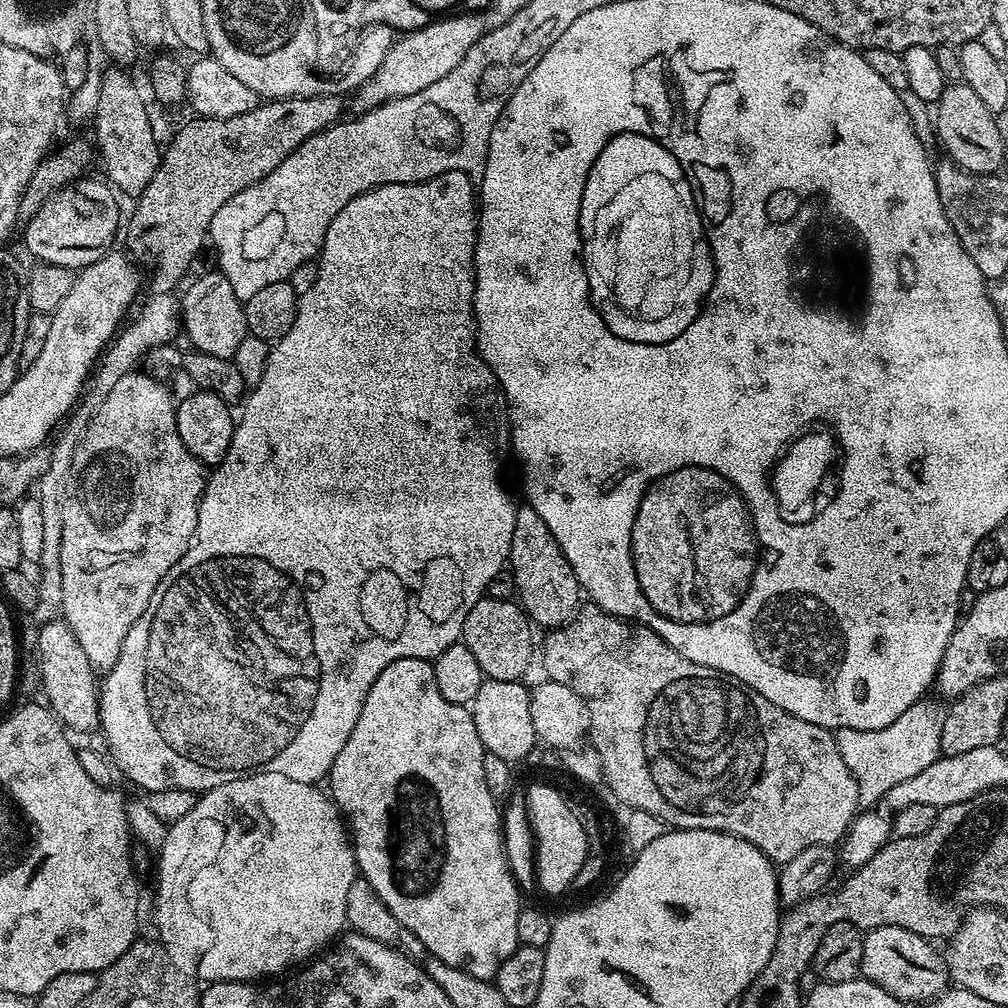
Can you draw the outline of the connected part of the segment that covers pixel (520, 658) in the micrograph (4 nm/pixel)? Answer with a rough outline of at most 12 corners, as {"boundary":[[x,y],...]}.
{"boundary":[[485,594],[462,643],[487,679],[520,680],[532,660],[528,613]]}

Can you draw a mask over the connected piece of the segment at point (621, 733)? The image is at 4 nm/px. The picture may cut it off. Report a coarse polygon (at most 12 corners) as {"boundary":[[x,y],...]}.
{"boundary":[[595,606],[548,644],[603,783],[784,865],[836,846],[835,735]]}

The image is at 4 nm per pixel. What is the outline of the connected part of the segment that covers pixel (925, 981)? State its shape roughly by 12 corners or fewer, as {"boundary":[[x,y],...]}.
{"boundary":[[902,926],[864,932],[860,976],[899,1000],[950,984],[931,939]]}

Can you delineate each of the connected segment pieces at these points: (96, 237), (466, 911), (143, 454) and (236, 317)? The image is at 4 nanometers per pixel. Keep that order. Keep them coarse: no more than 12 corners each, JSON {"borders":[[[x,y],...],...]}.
{"borders":[[[85,174],[27,220],[37,261],[79,270],[109,251],[120,204]],[[374,678],[328,771],[359,875],[491,981],[520,888],[471,711]],[[127,372],[62,505],[64,623],[108,673],[196,534],[206,468]],[[202,275],[182,296],[197,351],[228,359],[248,335],[231,277]]]}

